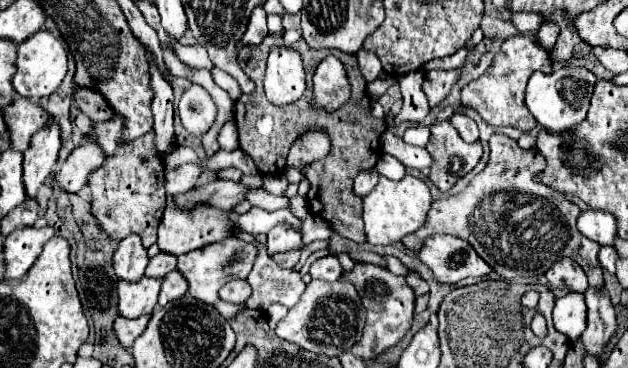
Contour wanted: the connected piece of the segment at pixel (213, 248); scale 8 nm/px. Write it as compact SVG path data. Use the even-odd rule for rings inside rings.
M235 238L233 240L221 240L221 242L209 244L205 248L199 248L195 252L187 252L187 254L179 256L177 270L187 278L191 296L213 305L220 301L218 292L225 282L229 282L233 278L247 278L247 274L251 272L255 256L257 256L257 248L253 242L243 242L243 252L241 252L239 240L235 240Z

